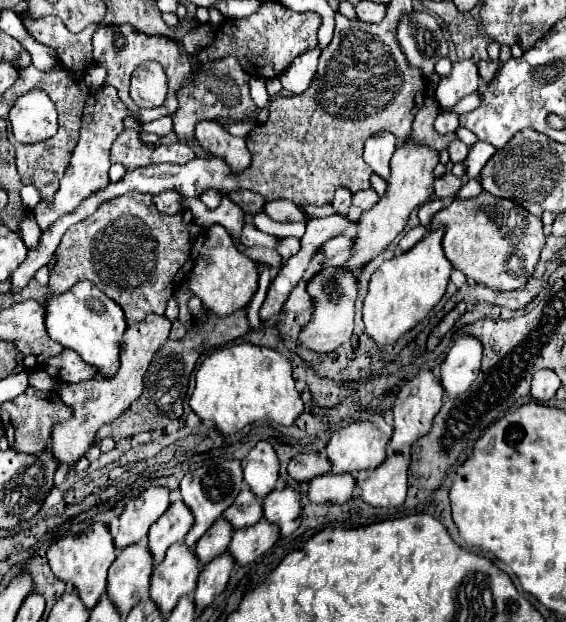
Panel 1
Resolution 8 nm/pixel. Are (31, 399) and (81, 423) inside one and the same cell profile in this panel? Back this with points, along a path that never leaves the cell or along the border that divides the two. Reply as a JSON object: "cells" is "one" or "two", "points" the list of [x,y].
{"cells":"two","points":[[48,450],[52,430],[56,427],[56,424],[71,420],[75,414],[73,408],[62,400],[57,389]]}

